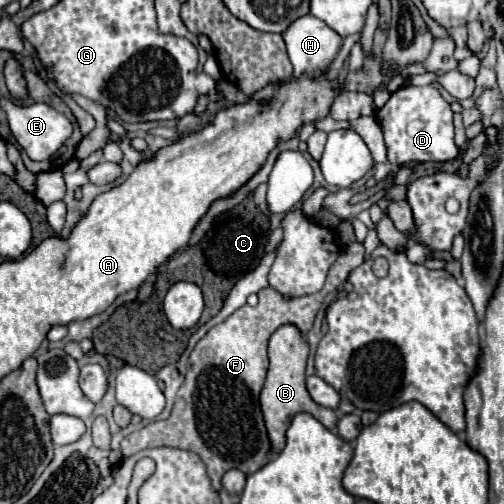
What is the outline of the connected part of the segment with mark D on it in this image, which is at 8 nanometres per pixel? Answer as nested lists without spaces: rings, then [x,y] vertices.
[[[402,86],[390,96],[386,106],[376,112],[376,118],[382,126],[388,160],[392,164],[408,166],[420,162],[448,162],[458,156],[450,104],[434,86]]]

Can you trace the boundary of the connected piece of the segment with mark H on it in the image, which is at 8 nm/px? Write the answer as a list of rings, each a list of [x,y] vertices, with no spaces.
[[[310,14],[294,20],[282,36],[286,42],[288,58],[294,66],[294,75],[290,80],[304,72],[328,68],[342,44],[342,38],[332,28]]]

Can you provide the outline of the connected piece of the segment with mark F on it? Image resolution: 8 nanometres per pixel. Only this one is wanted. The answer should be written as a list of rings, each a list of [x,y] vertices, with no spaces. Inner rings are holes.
[[[352,242],[342,248],[338,260],[330,268],[326,286],[320,292],[312,296],[280,296],[280,292],[274,288],[264,288],[258,292],[258,306],[252,308],[246,304],[230,318],[216,324],[190,354],[186,380],[178,390],[170,418],[152,422],[128,434],[120,444],[122,454],[132,456],[144,448],[156,448],[162,444],[196,452],[206,464],[210,482],[216,492],[222,490],[224,472],[238,468],[248,476],[260,470],[272,456],[272,444],[260,410],[260,390],[268,370],[268,338],[282,324],[312,326],[326,294],[334,292],[362,262],[364,246],[360,242]]]

